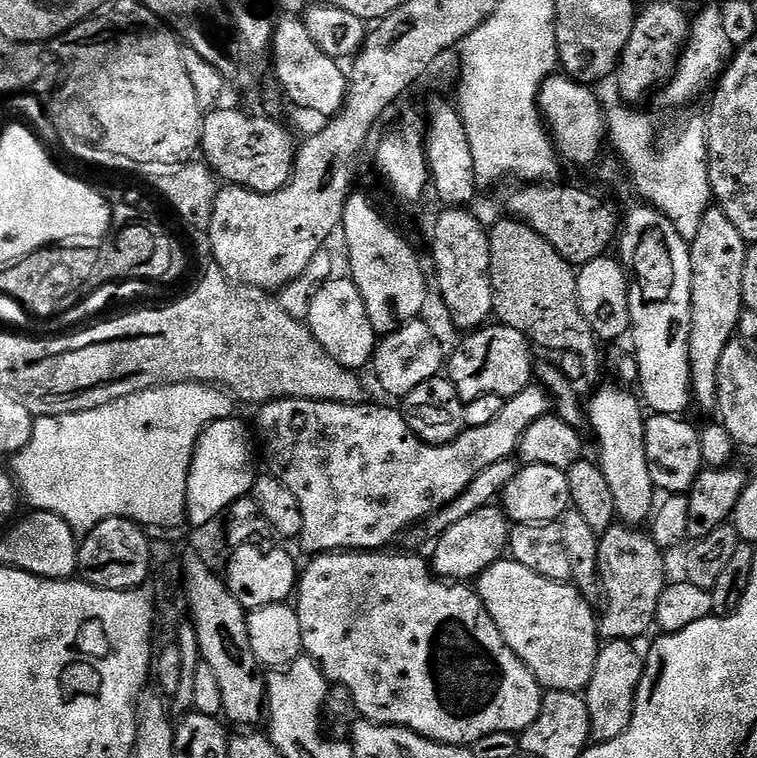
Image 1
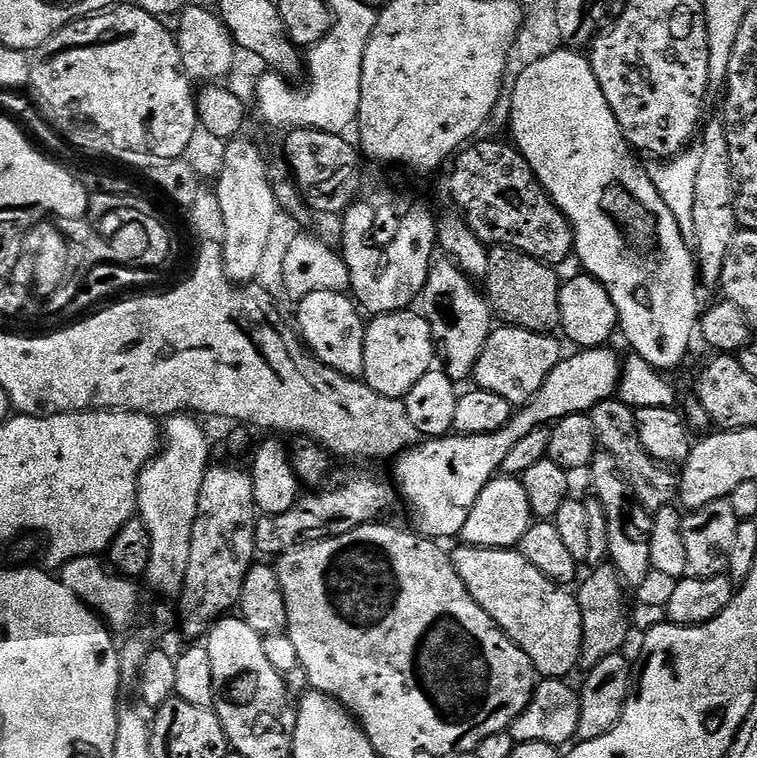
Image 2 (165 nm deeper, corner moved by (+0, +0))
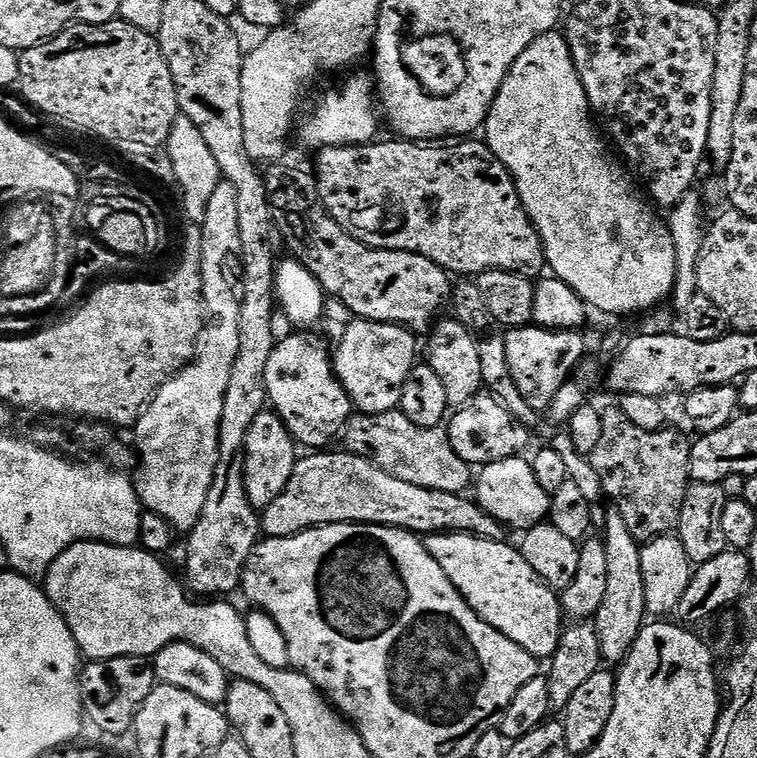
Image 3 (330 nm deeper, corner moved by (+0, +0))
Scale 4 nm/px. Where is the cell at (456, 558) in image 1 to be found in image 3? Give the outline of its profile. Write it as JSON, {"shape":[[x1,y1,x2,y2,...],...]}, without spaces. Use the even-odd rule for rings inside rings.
{"shape":[[523,455,483,465,474,484,474,496,486,512,508,530,527,530,535,524,543,524,549,519,552,510,550,493,538,486,531,463]]}

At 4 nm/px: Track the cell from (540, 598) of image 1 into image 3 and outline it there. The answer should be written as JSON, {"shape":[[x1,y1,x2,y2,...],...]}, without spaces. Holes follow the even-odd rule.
{"shape":[[461,532,432,534,426,543,434,562,446,570,446,578,494,630,506,634,510,642,518,642,537,661,547,661,556,653,566,627,559,595,530,570,530,562,522,558,519,547,511,548,504,540,483,540]]}

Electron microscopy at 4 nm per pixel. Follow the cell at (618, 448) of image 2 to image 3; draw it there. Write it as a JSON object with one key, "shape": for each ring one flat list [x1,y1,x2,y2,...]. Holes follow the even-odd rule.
{"shape":[[619,406,604,408,601,411,602,435,598,446,592,451,590,457,594,470,598,470,598,478,604,487,604,495,620,511,630,534,641,542,647,542,675,533,680,527,682,508,686,502,686,494,693,483,690,470,690,454,693,441,687,440,680,432,675,432,672,426,666,426,661,432,654,430,641,430,634,426,626,414,622,414]]}

